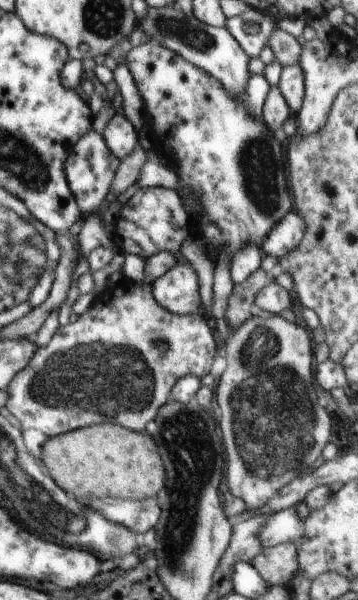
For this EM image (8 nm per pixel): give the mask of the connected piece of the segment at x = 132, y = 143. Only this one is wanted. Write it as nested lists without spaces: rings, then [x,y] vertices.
[[[121,111],[108,122],[103,136],[106,146],[120,160],[128,156],[139,142],[138,132]]]

